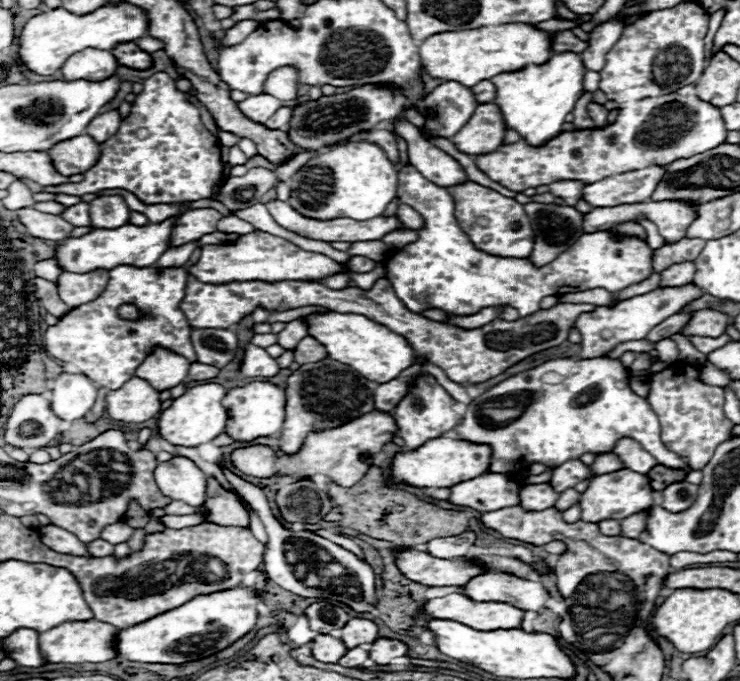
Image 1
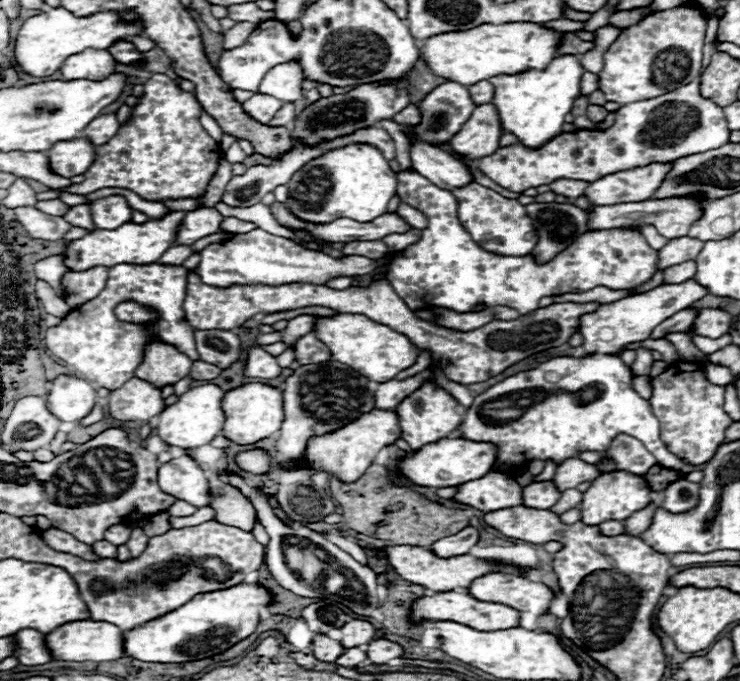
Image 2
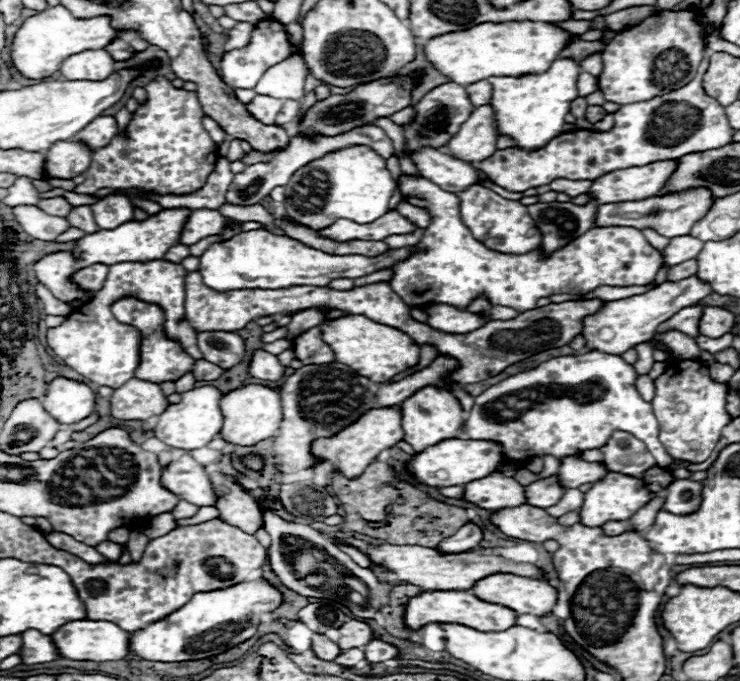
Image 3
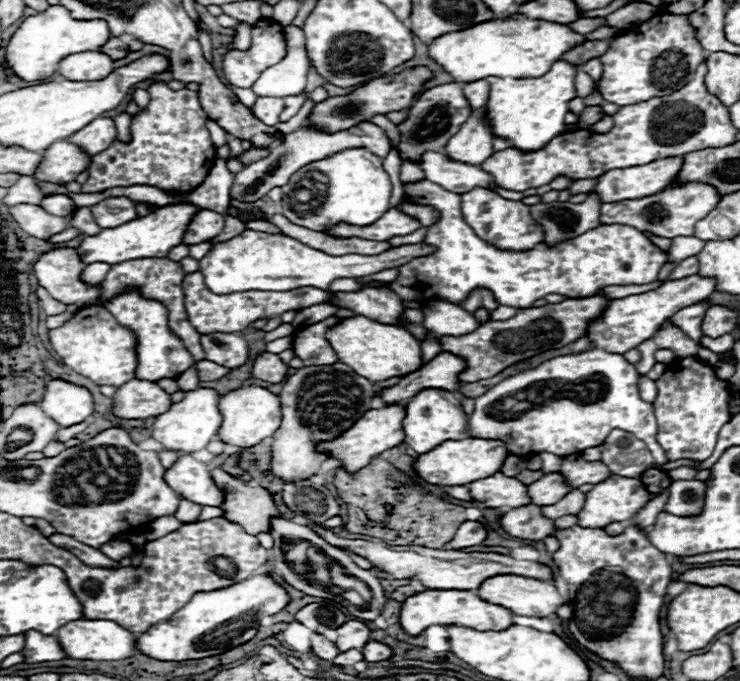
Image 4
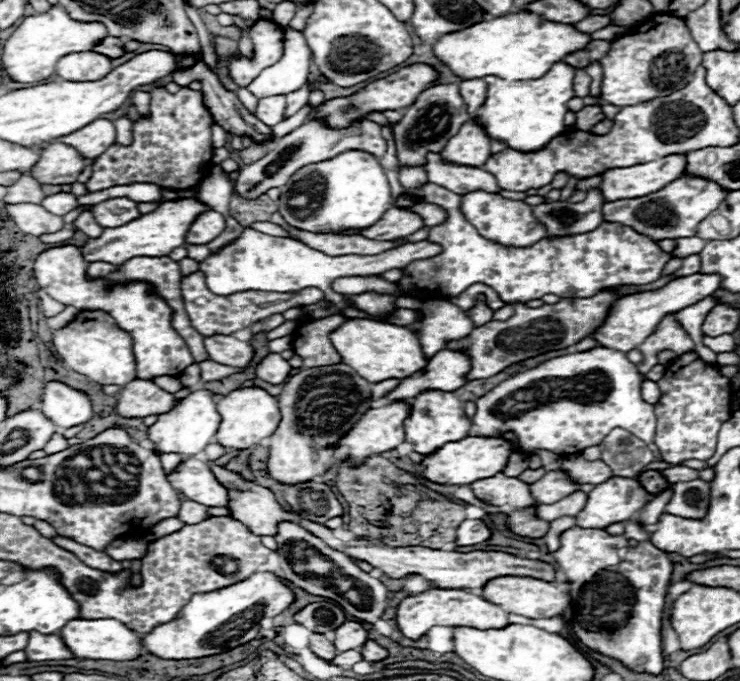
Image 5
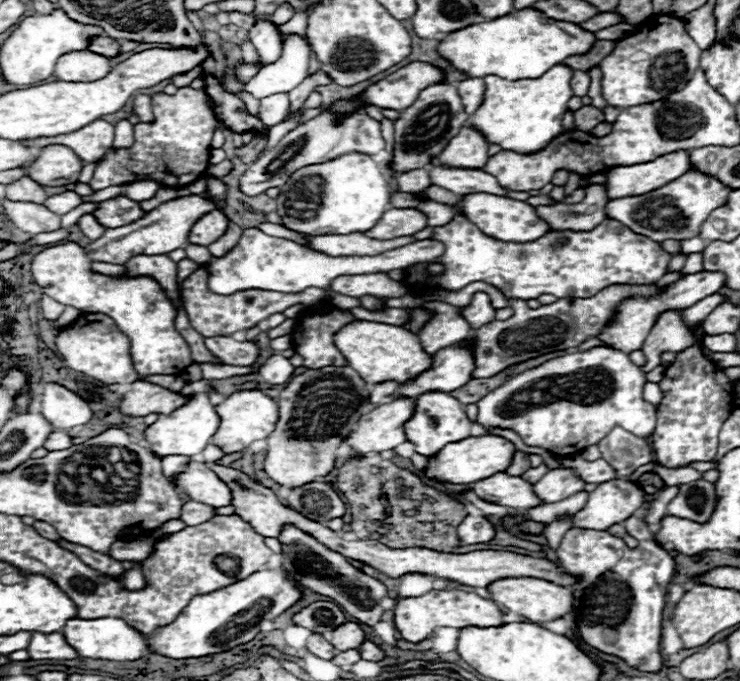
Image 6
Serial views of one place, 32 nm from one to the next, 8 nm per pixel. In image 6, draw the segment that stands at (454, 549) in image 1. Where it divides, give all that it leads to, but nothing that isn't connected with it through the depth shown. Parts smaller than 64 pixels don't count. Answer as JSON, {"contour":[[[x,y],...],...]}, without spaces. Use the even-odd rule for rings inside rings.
{"contour":[[[466,516],[464,522],[458,526],[458,534],[464,544],[480,544],[490,542],[496,534],[496,528],[484,516]]]}

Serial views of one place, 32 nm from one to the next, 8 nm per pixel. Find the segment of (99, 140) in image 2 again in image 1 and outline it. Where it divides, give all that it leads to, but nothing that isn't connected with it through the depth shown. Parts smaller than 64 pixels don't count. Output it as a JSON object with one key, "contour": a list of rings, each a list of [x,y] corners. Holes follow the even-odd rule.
{"contour":[[[110,110],[106,114],[98,114],[84,130],[84,134],[88,134],[96,144],[106,142],[110,136],[114,136],[120,128],[120,114],[118,110]]]}

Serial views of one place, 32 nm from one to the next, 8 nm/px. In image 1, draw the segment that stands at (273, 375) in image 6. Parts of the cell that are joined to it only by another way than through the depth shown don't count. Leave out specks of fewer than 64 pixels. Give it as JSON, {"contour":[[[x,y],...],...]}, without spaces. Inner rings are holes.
{"contour":[[[248,344],[244,350],[244,360],[242,360],[240,372],[242,372],[242,376],[270,378],[280,372],[280,366],[276,364],[276,360],[272,356],[268,356],[268,352],[264,348]]]}

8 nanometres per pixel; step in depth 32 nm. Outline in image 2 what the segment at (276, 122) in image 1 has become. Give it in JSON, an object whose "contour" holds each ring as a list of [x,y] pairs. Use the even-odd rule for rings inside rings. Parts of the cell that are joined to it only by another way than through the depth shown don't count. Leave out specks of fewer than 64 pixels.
{"contour":[[[284,102],[284,106],[280,108],[280,114],[276,114],[276,118],[270,124],[272,126],[286,126],[296,118],[296,112],[298,112],[296,102]]]}

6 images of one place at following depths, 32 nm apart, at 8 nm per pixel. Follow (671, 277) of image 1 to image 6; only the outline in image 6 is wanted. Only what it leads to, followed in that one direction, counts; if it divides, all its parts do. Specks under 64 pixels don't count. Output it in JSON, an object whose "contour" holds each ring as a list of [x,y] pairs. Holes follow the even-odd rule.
{"contour":[[[696,252],[696,254],[690,254],[686,264],[684,264],[684,272],[686,274],[696,274],[696,272],[702,272],[704,270],[704,258],[702,258],[702,252]]]}

